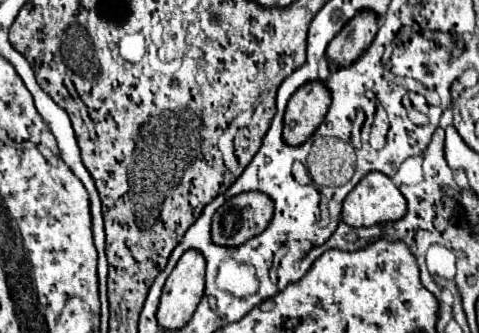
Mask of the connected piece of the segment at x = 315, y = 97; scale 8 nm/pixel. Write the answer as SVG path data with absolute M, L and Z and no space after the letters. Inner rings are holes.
M322 80L306 82L288 100L284 114L284 140L292 146L306 142L322 124L330 106L330 92Z

